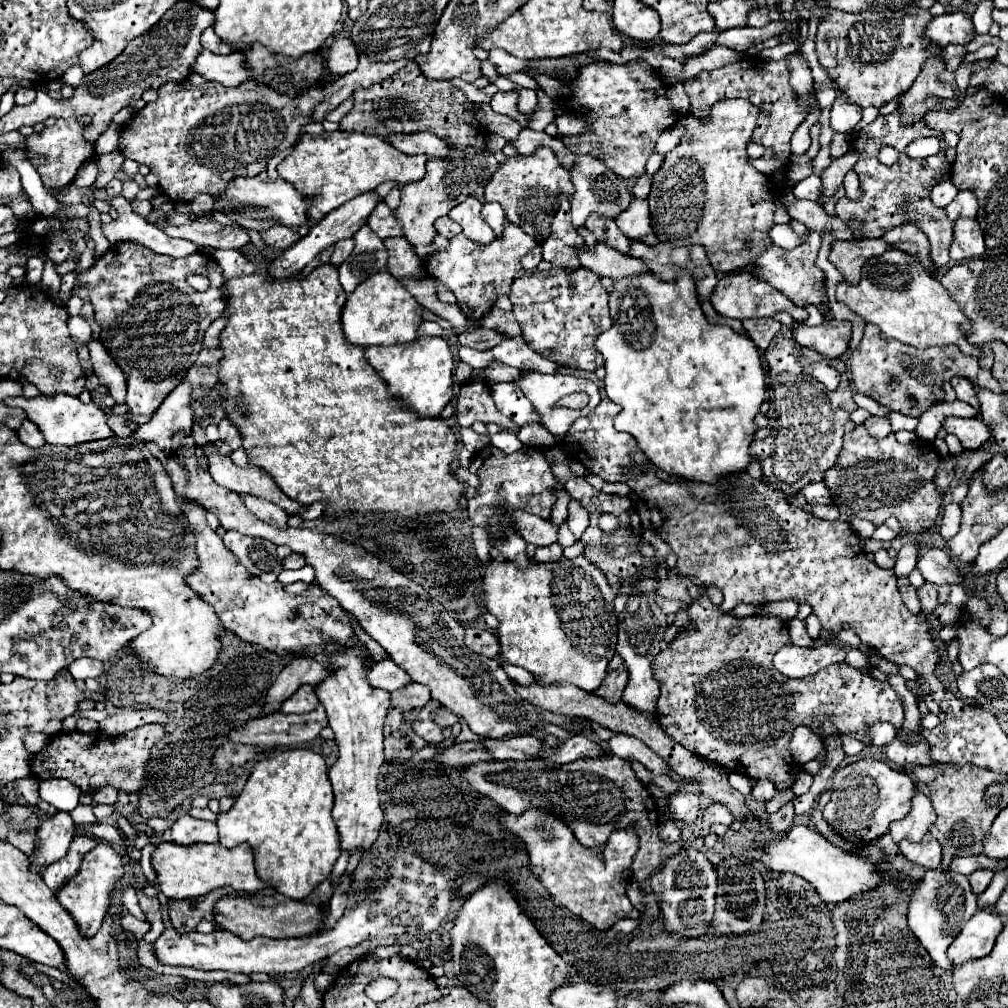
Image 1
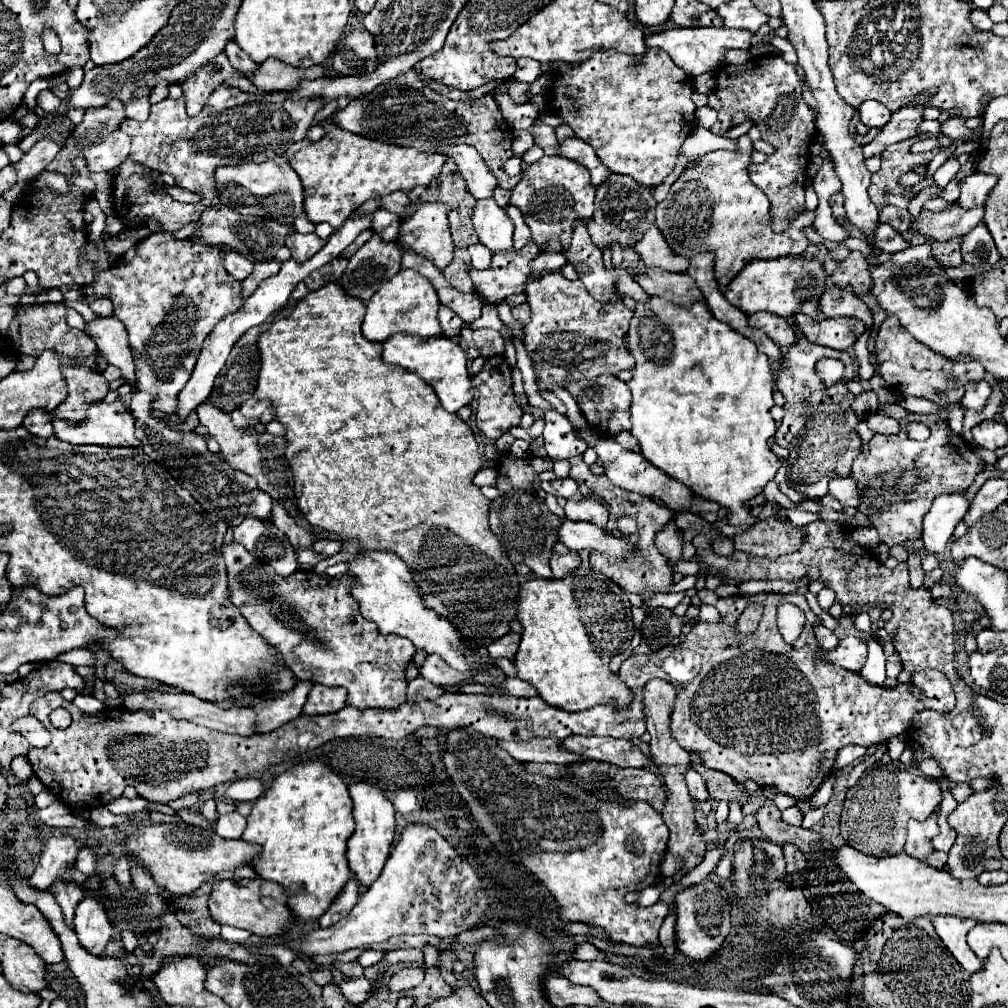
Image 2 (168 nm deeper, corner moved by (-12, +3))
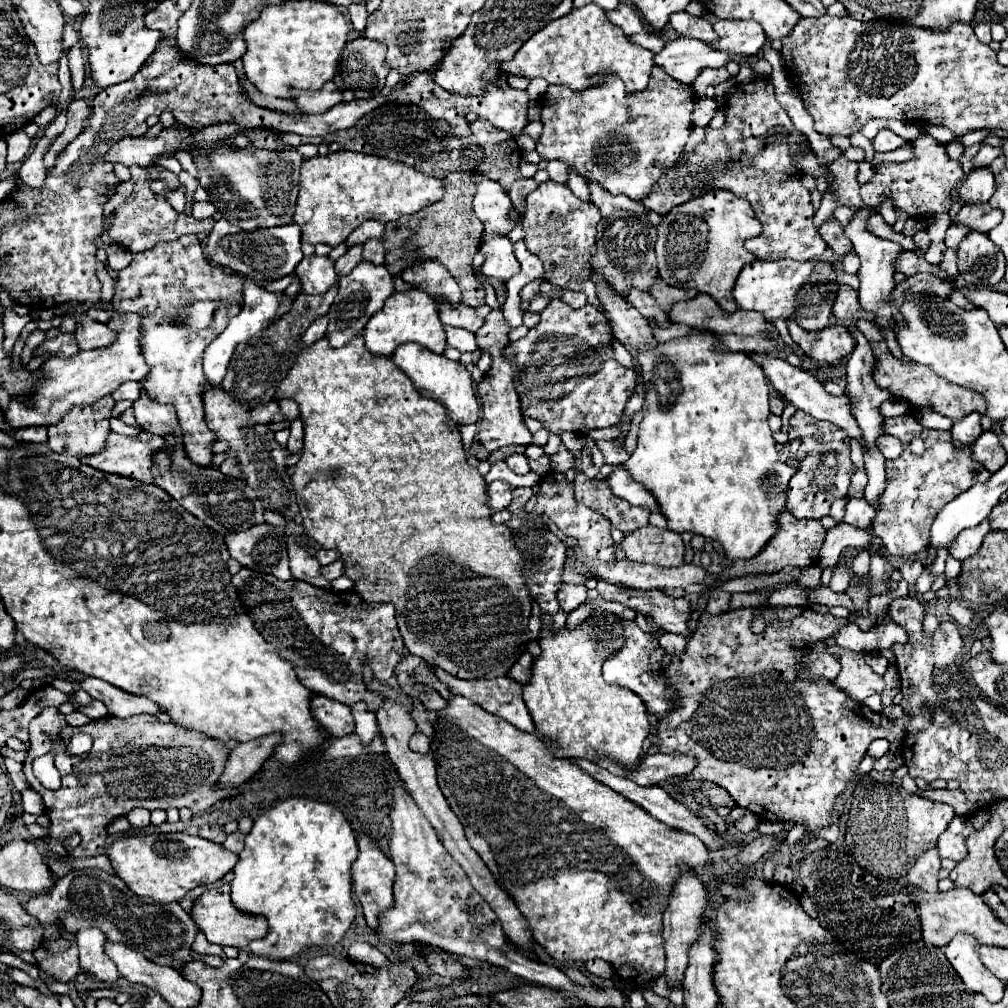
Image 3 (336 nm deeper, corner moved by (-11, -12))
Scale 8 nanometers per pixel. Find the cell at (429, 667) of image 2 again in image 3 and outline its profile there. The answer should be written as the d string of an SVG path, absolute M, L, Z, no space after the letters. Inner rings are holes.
M434 668L434 676L446 684L446 688L452 694L462 694L466 698L472 698L476 704L480 704L484 710L488 710L490 714L496 714L504 720L508 720L510 724L514 724L516 728L528 733L536 733L536 728L532 717L529 713L524 700L522 700L522 684L516 680L510 680L506 676L496 678L496 680L460 680L456 676L448 676L448 672L440 672L440 668Z

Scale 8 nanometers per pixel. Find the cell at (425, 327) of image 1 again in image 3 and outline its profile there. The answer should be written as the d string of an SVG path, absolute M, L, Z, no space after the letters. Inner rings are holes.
M446 326L446 342L448 342L448 346L452 346L452 348L456 348L460 352L474 352L474 350L478 350L474 334L466 332L462 328Z

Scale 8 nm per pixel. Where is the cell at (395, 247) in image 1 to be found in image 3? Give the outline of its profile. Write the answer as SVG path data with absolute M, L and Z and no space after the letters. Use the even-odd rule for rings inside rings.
M440 304L438 310L440 310L442 324L448 326L458 326L468 332L476 332L484 324L484 320L474 314L474 308L466 304L456 304L456 308L452 308L452 304Z

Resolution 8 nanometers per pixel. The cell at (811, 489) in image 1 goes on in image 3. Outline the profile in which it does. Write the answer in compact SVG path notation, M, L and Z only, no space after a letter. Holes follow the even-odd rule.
M850 498L844 510L846 510L844 522L858 528L868 528L876 516L876 510L864 498Z

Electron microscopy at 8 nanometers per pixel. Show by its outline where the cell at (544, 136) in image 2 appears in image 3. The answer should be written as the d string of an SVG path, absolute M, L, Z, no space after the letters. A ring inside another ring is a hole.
M550 160L548 162L548 174L550 174L550 180L566 184L566 180L568 180L568 164L564 164L560 160Z

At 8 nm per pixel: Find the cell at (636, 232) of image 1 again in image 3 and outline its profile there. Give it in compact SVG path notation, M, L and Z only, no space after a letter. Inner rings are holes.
M660 276L656 278L656 284L652 284L652 288L648 290L654 298L656 298L656 302L660 304L660 308L668 314L668 310L670 310L670 306L674 304L674 302L678 302L678 300L688 300L688 298L694 298L698 292L696 290L684 290L684 288L672 288L672 286L668 286L668 284L664 284L662 280L660 280Z

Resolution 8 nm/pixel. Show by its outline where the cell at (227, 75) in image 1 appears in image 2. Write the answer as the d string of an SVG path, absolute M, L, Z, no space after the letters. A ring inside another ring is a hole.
M269 59L265 65L259 65L259 71L249 79L263 91L295 91L303 79L319 77L325 77L325 69L321 65L309 69L293 69L291 65L285 65L277 59Z

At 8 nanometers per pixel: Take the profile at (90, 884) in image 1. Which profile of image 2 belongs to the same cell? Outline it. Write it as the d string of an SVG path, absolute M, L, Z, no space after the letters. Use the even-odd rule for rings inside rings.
M87 897L77 905L75 933L79 937L79 943L91 955L103 955L105 953L105 947L113 935L113 927L109 923L109 919L105 917L99 901Z

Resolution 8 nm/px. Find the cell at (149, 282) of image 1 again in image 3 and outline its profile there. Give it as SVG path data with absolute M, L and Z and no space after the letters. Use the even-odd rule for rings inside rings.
M194 234L182 236L178 240L172 240L168 244L158 244L154 250L146 250L134 256L134 260L130 262L130 266L126 266L124 270L118 272L118 280L116 280L116 290L114 290L114 298L112 298L112 306L116 312L134 312L140 316L142 320L142 334L140 334L140 348L142 348L142 356L150 368L146 380L142 382L142 388L148 396L152 396L152 400L162 402L162 404L172 404L176 408L178 414L178 422L182 428L182 442L186 446L186 454L190 456L192 462L202 464L202 466L210 466L212 462L212 450L210 444L214 442L214 434L208 430L206 422L204 422L204 404L202 404L202 392L204 392L204 372L202 372L202 352L204 348L228 326L230 318L236 316L236 312L240 312L242 306L242 282L244 278L236 276L234 272L226 272L220 266L212 266L200 248L200 242ZM196 300L216 300L222 306L216 310L216 316L210 324L210 328L204 328L202 332L192 332L190 328L180 328L176 324L176 316L188 308L190 302Z

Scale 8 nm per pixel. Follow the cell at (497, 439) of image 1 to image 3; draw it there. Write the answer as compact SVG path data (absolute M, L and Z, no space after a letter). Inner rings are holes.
M514 454L506 460L508 468L514 470L516 474L528 474L530 472L530 466L528 466L528 458L526 456L520 456L520 454Z

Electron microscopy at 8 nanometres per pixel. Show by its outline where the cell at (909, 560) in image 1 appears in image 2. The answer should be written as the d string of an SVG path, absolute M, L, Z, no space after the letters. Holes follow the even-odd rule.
M953 491L939 495L929 513L923 519L923 545L927 553L943 553L947 549L947 541L953 535L953 529L959 521L963 521L969 511L967 491Z

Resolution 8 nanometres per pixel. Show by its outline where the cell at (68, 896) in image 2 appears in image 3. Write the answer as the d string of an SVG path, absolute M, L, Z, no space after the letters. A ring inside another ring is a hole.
M60 932L68 942L68 950L60 952L60 954L52 954L52 950L48 950L44 944L34 952L34 958L38 962L38 968L44 970L46 974L54 976L58 982L70 982L78 972L78 946L76 946L76 936L70 932Z

